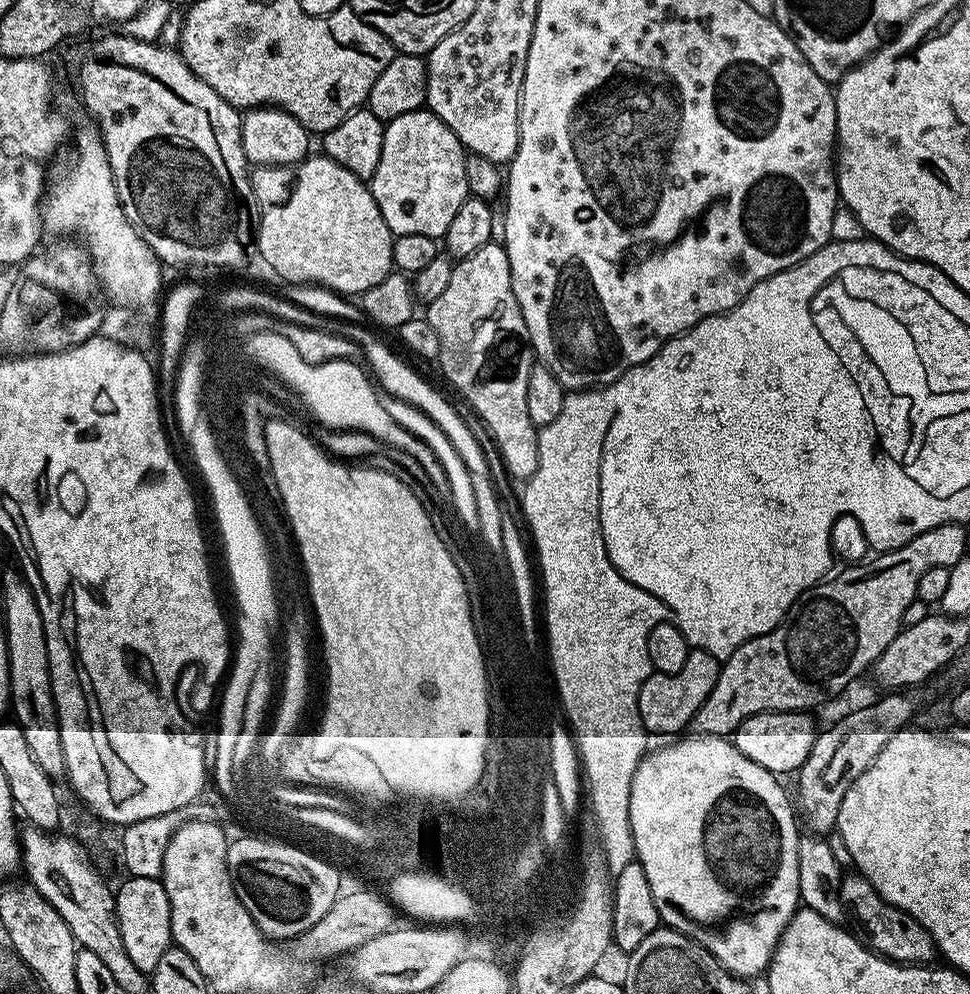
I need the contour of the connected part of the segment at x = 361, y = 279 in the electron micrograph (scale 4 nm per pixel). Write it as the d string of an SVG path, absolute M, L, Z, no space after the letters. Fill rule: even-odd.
M323 154L309 155L297 164L279 164L278 166L256 166L250 172L252 178L252 189L256 191L256 201L260 207L260 222L255 247L260 248L260 256L281 276L292 284L321 284L332 292L345 292L346 295L355 297L357 294L370 290L370 286L378 286L382 278L386 278L393 271L392 267L392 231L386 226L386 218L382 218L382 210L378 210L378 202L374 202L372 189L363 180L359 180L346 166L334 162L330 157Z

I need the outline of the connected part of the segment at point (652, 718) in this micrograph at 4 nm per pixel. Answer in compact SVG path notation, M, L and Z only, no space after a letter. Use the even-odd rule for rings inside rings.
M692 650L689 651L686 662L682 665L682 670L678 670L678 674L662 674L653 671L652 675L646 678L638 694L638 710L644 727L649 733L683 733L691 725L694 714L698 714L702 702L710 698L710 690L714 690L718 682L720 665L721 661L716 660L710 654Z

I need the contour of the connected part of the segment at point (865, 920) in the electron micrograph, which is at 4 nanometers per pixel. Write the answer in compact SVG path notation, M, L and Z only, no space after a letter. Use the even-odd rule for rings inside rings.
M845 875L841 882L840 898L846 906L847 919L856 923L855 931L862 937L863 943L878 955L898 964L931 965L935 961L932 959L937 959L936 940L930 930L926 930L918 918L910 918L910 914L898 910L898 906L886 902L874 890L874 886L870 886L865 876Z

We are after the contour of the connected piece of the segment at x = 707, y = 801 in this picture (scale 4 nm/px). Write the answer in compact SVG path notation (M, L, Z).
M688 734L683 738L676 738L673 744L665 748L649 751L638 766L634 774L634 782L630 786L630 826L634 830L634 846L636 847L636 860L646 870L646 878L650 882L650 894L654 894L654 906L658 906L661 921L667 927L684 932L692 940L697 940L728 972L741 978L753 978L759 974L767 973L768 963L772 960L774 950L795 914L801 907L802 901L799 892L799 840L801 829L796 829L798 816L794 811L793 801L784 793L779 784L777 773L758 766L758 762L750 762L742 750L732 745L731 739L722 736L702 736Z

